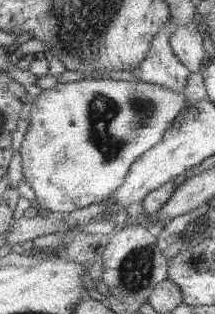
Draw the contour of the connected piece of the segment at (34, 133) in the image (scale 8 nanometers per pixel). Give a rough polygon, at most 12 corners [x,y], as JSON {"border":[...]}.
{"border":[[81,80],[33,99],[19,150],[40,209],[117,192],[187,96]]}

